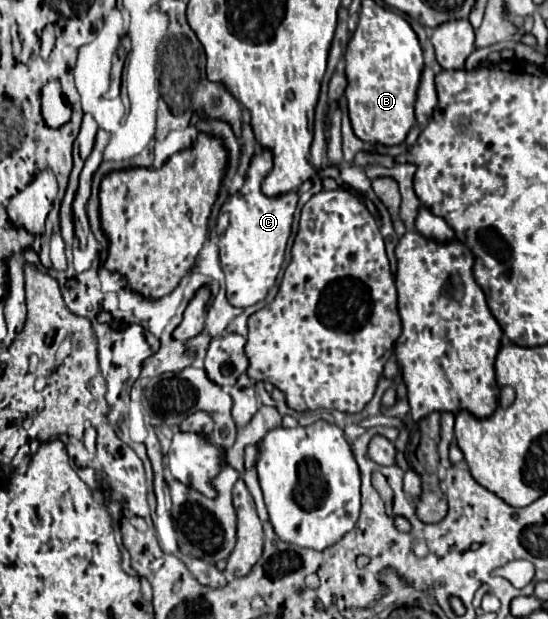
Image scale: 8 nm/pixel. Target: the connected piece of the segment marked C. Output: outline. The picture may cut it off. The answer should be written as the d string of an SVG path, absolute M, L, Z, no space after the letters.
M259 148L251 158L243 186L221 206L217 218L219 258L227 280L227 300L237 308L247 308L265 300L269 288L275 284L275 278L281 270L285 246L291 234L297 194L289 192L269 198L261 192L263 174L269 172L271 166L271 150Z

